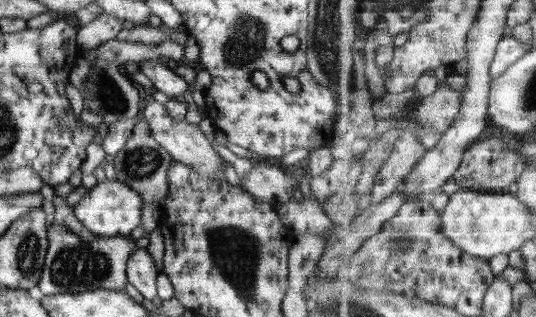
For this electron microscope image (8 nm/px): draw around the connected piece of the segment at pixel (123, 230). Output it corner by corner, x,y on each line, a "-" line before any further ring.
106,180
86,191
86,195
73,209
78,221
94,236
115,237
128,236
136,227
142,225
143,205
142,197
128,185
118,180

